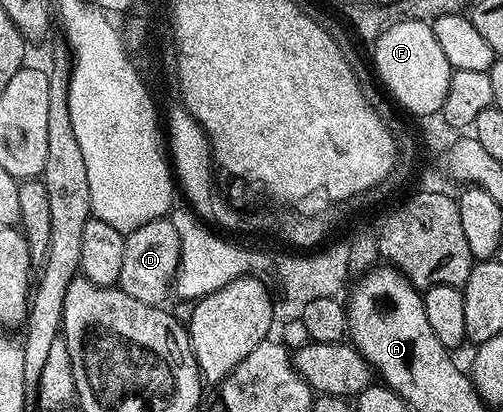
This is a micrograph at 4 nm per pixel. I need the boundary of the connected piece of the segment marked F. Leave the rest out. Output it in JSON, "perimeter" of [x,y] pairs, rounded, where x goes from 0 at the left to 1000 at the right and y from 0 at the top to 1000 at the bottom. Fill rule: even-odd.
{"perimeter":[[[807,49],[773,63],[742,102],[746,117],[746,165],[761,192],[765,211],[777,221],[777,233],[809,272],[819,272],[819,284],[881,269],[885,233],[893,228],[899,160],[893,141],[885,141],[877,121],[877,102],[869,102],[863,66],[845,49]]]}

